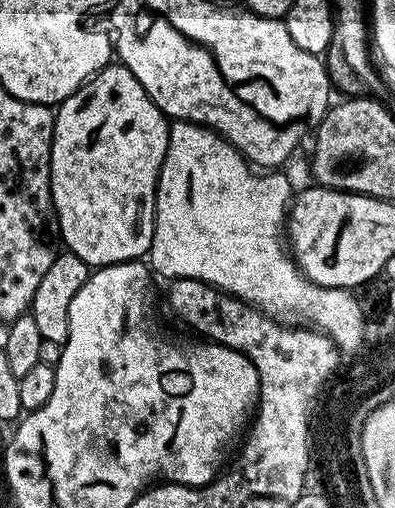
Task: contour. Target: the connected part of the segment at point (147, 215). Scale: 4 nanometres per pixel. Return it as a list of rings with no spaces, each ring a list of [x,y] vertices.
[[[112,62],[91,79],[81,85],[69,98],[65,98],[58,105],[55,112],[55,129],[51,143],[51,197],[55,207],[57,232],[65,243],[66,251],[77,254],[92,269],[102,268],[109,264],[125,264],[129,260],[139,260],[151,251],[153,230],[155,229],[155,191],[159,185],[159,171],[167,153],[167,133],[169,131],[168,117],[149,98],[149,94],[142,88],[141,83],[133,76],[123,63]]]

